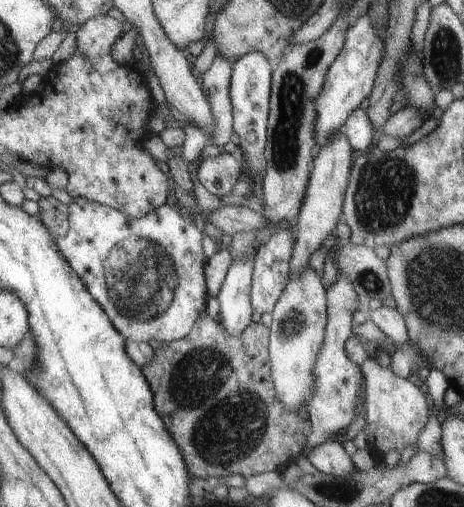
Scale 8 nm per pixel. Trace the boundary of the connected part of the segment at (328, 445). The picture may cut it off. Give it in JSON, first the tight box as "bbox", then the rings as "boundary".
{"bbox":[307,442,355,477],"boundary":[[[323,442],[307,455],[309,461],[324,474],[347,477],[355,466],[351,457],[340,442]]]}

